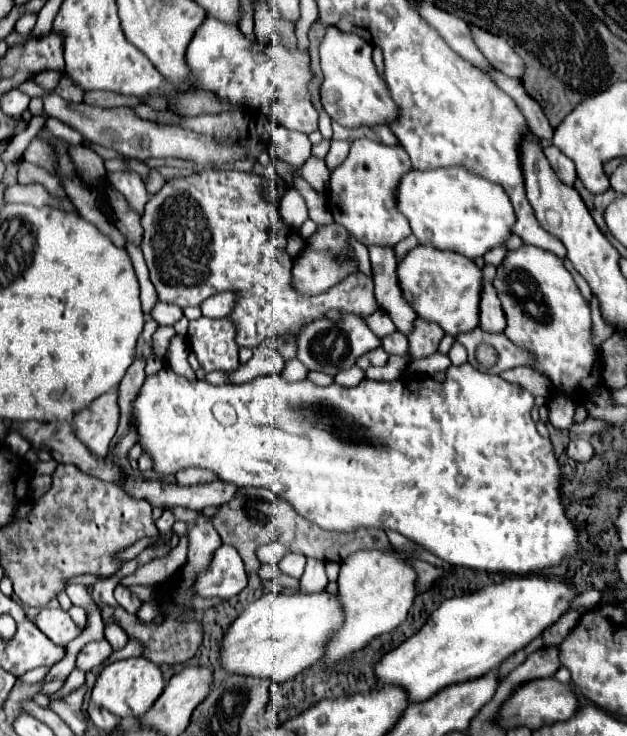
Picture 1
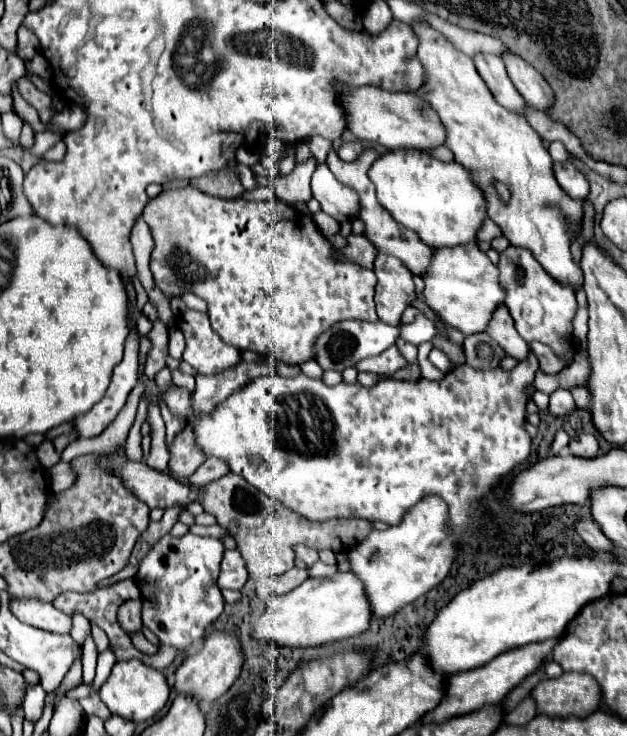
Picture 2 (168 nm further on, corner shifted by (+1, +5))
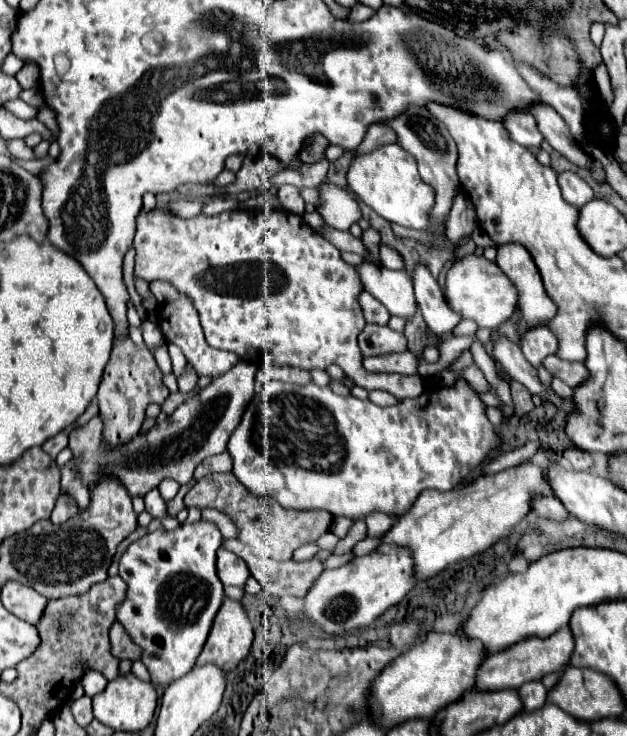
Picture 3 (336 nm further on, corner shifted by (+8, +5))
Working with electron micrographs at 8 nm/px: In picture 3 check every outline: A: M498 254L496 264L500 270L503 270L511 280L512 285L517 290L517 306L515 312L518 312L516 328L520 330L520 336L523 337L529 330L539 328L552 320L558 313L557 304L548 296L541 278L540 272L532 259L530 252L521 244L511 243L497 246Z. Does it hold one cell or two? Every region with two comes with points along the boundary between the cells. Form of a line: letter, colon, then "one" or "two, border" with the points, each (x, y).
A: one

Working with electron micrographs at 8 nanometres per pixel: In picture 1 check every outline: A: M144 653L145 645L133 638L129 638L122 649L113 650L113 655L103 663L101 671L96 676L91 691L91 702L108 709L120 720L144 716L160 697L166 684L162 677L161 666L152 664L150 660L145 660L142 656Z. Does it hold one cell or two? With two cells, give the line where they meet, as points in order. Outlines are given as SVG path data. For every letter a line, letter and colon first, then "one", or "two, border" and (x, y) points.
A: two, border (141, 656), (117, 659), (103, 666)

